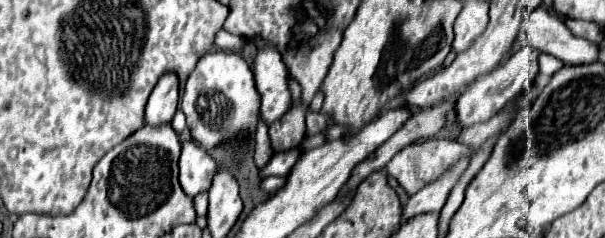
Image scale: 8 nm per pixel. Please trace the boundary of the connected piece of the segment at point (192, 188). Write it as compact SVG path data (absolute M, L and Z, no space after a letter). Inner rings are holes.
M188 139L182 141L182 153L178 161L178 181L188 197L198 195L200 191L206 191L212 183L216 161L210 157L204 147L200 147L196 141Z

